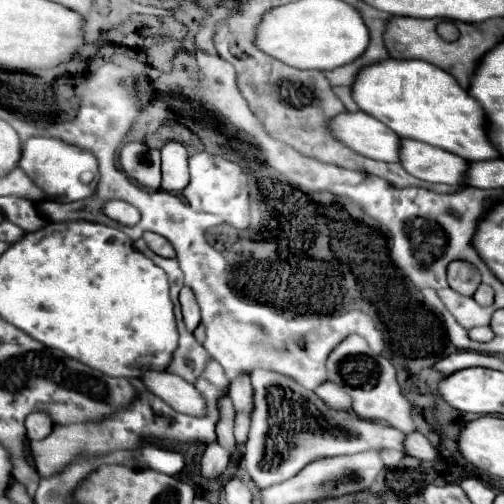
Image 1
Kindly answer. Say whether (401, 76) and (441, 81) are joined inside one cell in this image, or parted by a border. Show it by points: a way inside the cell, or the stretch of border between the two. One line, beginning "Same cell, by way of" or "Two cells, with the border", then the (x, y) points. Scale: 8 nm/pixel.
Same cell, by way of (422, 69)

